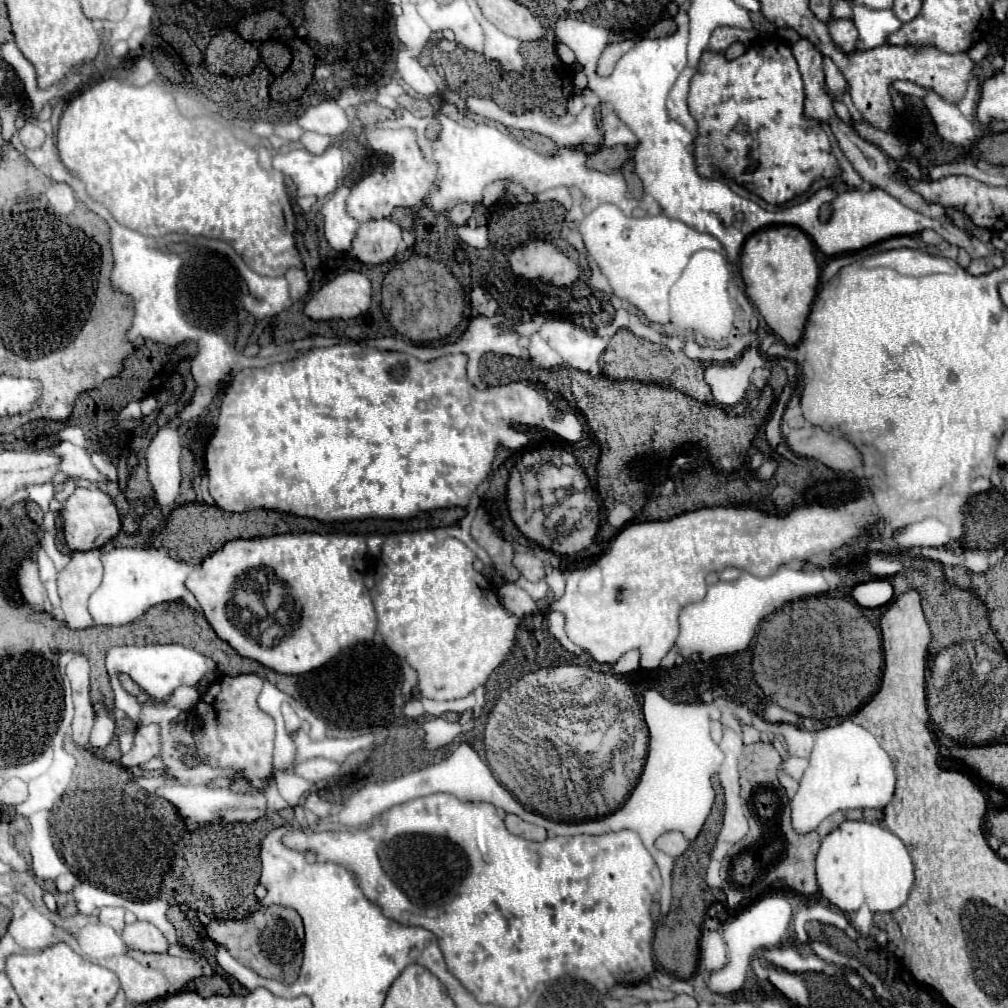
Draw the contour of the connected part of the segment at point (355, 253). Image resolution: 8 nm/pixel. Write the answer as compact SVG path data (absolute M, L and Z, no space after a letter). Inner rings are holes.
M391 218L371 220L359 226L347 254L363 264L383 264L395 258L401 244L401 228Z

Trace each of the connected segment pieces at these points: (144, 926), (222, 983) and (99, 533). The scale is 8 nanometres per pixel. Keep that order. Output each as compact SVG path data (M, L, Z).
M135 922L135 924L125 926L123 942L127 944L127 948L133 948L133 950L139 950L139 952L161 954L161 952L169 950L167 938L161 934L161 930L157 930L149 922Z
M211 974L211 976L199 976L191 982L189 986L191 990L195 990L201 996L213 996L213 994L231 994L231 986L227 984L227 980L219 974Z
M75 488L73 494L63 502L61 516L63 516L65 542L73 552L101 548L109 538L117 536L117 532L121 530L119 512L117 512L111 496L107 496L103 490Z

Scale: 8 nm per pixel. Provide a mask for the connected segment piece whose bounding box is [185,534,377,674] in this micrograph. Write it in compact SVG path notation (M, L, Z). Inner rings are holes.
M283 534L273 538L237 540L202 560L189 574L185 586L195 594L195 600L203 608L215 634L241 656L253 658L279 674L305 674L321 668L339 654L343 646L355 646L357 642L373 638L377 620L369 590L363 584L363 576L370 570L366 569L366 554L366 541L353 534ZM261 564L271 568L273 574L285 582L293 605L301 605L303 610L291 630L271 648L261 648L253 638L237 630L225 612L225 606L233 598L235 578Z

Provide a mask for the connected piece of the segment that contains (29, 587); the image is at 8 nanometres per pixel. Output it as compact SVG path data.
M21 560L19 562L19 568L17 568L17 582L19 582L19 588L21 588L21 594L25 596L25 600L35 608L35 610L41 610L41 612L55 612L45 596L45 590L43 590L43 584L39 580L39 572L37 572L37 564L35 560Z

